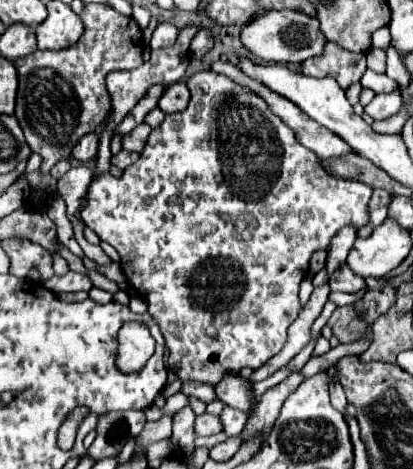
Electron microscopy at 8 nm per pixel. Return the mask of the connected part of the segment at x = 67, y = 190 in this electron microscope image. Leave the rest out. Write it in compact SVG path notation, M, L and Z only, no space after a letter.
M77 165L73 169L69 169L57 185L57 191L61 193L61 197L67 203L67 217L71 219L71 215L75 213L75 209L79 207L79 199L81 195L87 191L87 185L93 177L93 169L85 167L85 165Z

